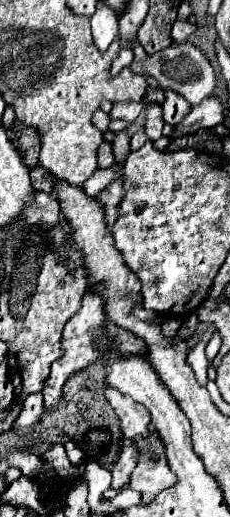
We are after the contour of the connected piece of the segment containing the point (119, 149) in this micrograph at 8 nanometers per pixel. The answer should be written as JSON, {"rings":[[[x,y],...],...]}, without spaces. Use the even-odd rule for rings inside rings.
{"rings":[[[119,132],[119,134],[115,134],[115,138],[113,138],[113,142],[111,142],[111,146],[113,146],[113,156],[115,156],[115,164],[117,164],[117,166],[123,166],[127,154],[131,152],[129,140],[131,140],[131,136],[129,136],[127,132]]]}

